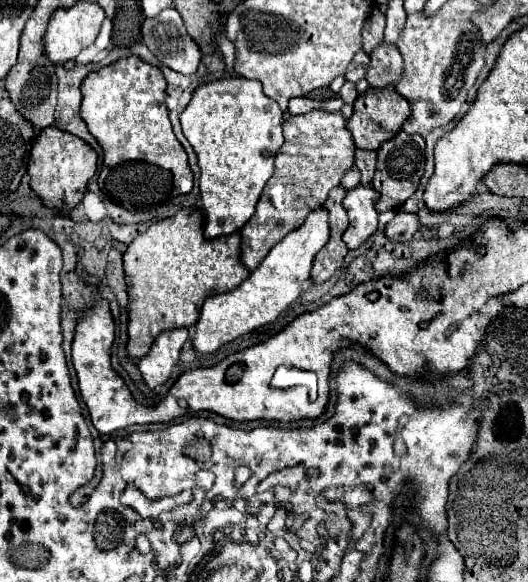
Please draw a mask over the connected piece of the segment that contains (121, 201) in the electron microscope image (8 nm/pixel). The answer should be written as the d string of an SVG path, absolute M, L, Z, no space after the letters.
M135 55L91 73L81 83L81 119L103 149L99 189L127 211L149 211L193 189L187 153L169 123L165 87L161 69Z

